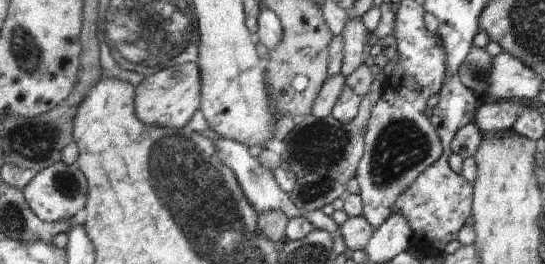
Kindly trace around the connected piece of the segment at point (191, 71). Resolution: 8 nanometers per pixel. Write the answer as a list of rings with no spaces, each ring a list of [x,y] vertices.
[[[198,62],[170,67],[147,76],[137,87],[137,115],[149,126],[185,128],[204,103],[204,73]]]

